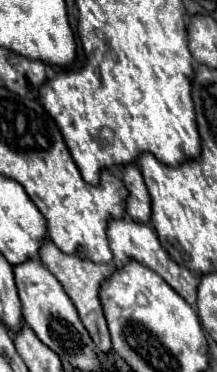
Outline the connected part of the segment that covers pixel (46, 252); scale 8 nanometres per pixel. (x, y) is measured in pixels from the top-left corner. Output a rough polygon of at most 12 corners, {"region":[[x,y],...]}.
{"region":[[42,242],[38,256],[74,302],[94,346],[112,350],[98,300],[112,264]]}

